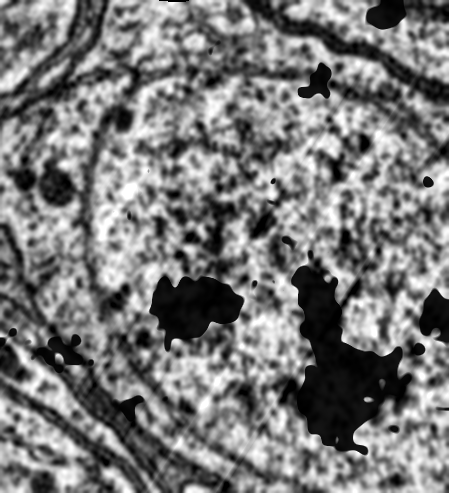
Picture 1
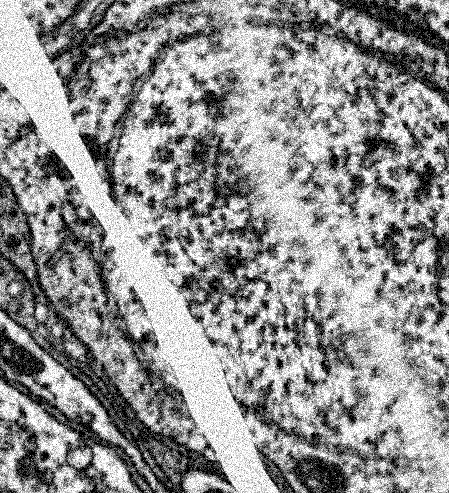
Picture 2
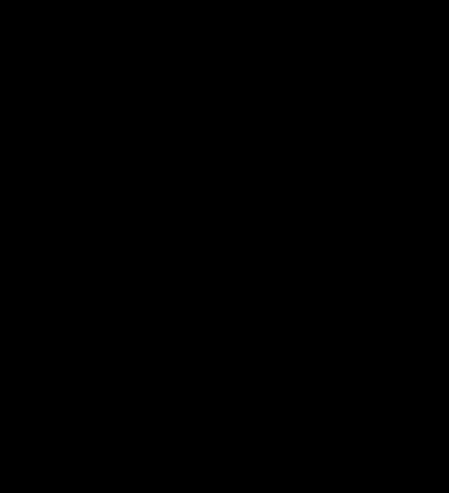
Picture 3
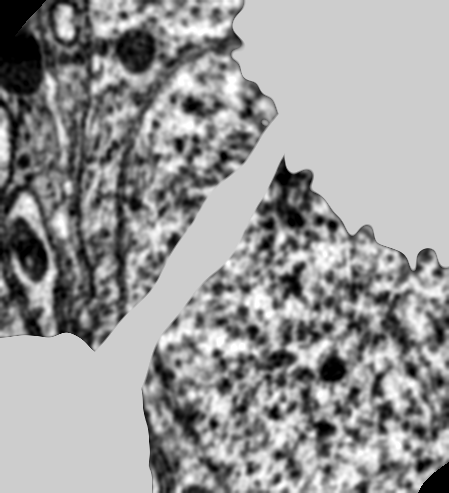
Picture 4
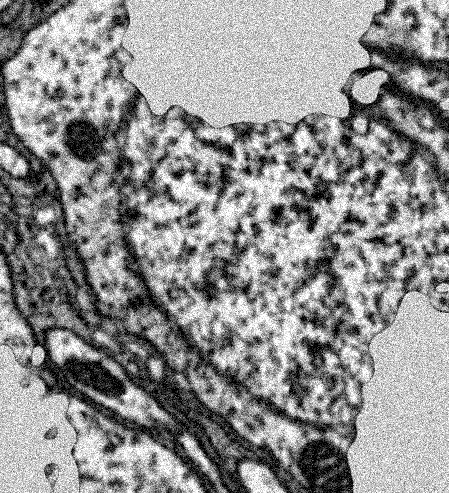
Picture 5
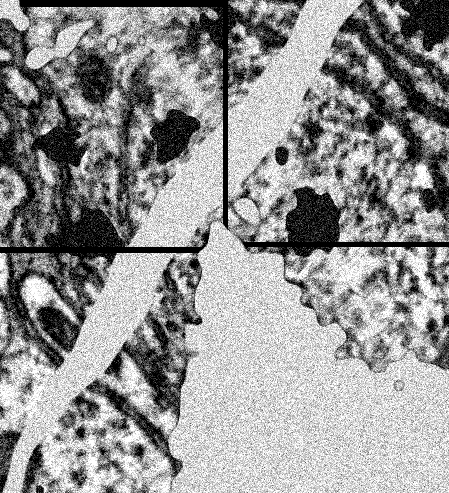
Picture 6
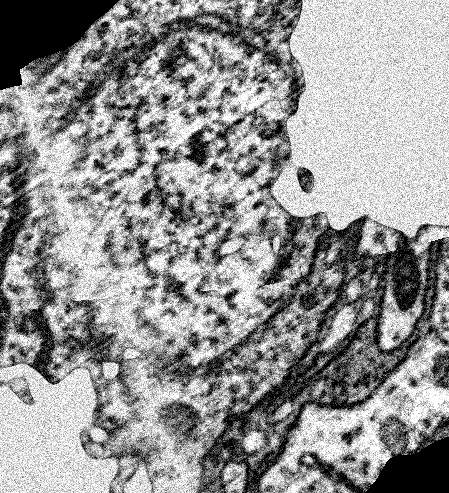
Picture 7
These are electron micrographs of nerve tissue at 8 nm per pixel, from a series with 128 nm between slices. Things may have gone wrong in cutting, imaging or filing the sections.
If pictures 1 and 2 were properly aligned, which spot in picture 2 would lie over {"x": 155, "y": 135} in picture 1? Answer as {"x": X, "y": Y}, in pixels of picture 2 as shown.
{"x": 182, "y": 95}

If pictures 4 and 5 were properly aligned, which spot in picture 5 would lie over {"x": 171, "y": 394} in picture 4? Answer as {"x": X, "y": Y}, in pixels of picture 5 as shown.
{"x": 232, "y": 394}

